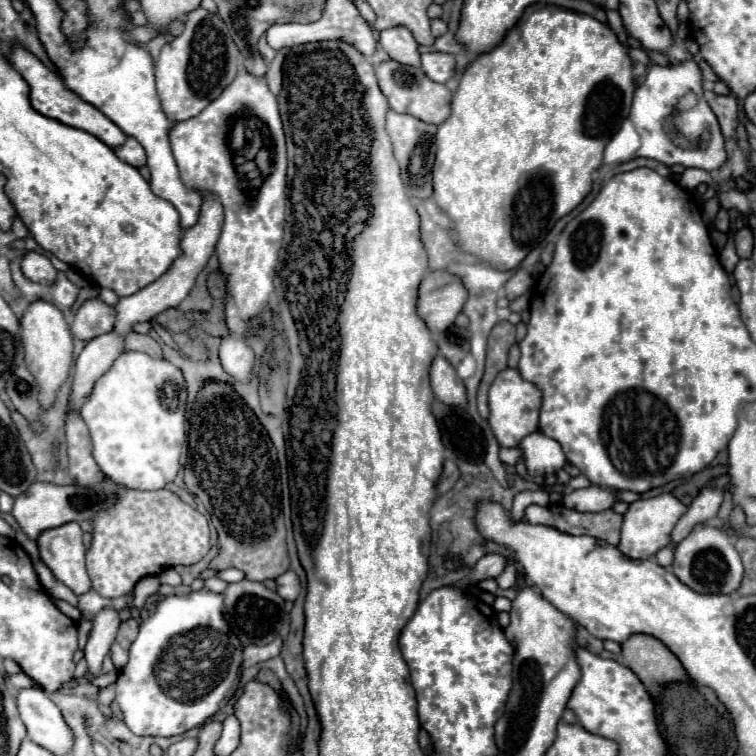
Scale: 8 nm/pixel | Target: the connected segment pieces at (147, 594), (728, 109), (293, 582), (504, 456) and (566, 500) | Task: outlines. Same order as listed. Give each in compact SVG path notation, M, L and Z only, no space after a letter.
M147 576L143 580L139 580L139 584L135 586L135 608L143 608L143 604L147 602L147 598L151 598L153 594L157 594L161 582L159 582L159 576Z
M705 92L705 100L707 100L709 106L713 108L725 140L733 138L733 136L737 134L735 130L737 130L737 126L739 126L737 98L735 98L733 94L729 94L729 96L717 96L717 94L713 94L713 92Z
M287 570L285 574L281 574L275 582L277 582L277 594L279 594L283 600L293 602L293 600L299 596L301 586L299 586L299 578L297 578L297 574L295 574L293 570Z
M499 448L499 458L501 458L501 462L503 464L515 464L517 460L519 460L519 456L521 456L521 448Z
M589 486L581 490L573 490L563 496L563 506L579 512L603 512L613 508L617 502L617 492L605 486Z

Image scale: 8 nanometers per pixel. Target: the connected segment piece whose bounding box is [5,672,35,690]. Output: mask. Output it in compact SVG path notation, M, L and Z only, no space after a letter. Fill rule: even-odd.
M19 672L19 674L15 674L15 676L7 674L7 676L5 676L5 680L7 680L9 684L13 684L17 690L21 690L21 688L29 688L29 686L33 686L33 684L35 684L35 682L33 682L27 674L23 674L23 672Z

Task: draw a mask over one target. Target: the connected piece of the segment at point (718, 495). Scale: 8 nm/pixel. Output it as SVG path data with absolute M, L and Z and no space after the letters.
M725 474L718 478L715 488L711 488L711 486L701 488L701 492L697 494L697 498L691 502L689 510L681 516L681 520L673 528L673 532L671 532L673 544L677 544L679 540L683 540L683 536L687 536L687 532L691 532L691 528L695 524L711 522L717 516L719 506L723 502L723 491L727 483L729 483L729 476Z

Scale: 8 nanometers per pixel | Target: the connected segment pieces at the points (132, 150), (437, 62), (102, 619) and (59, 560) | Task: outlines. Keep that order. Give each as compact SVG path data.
M127 138L127 142L125 142L123 146L119 146L119 148L115 148L113 152L115 152L123 162L131 164L133 168L139 168L139 166L145 164L145 150L143 150L143 146L141 146L135 138Z
M429 52L421 56L421 70L435 82L447 82L455 76L457 62L453 54L443 52Z
M113 606L103 608L93 618L93 628L89 632L89 640L85 646L85 660L93 676L99 676L103 658L109 654L109 648L117 636L117 630L119 630L119 610Z
M77 522L41 532L37 546L41 560L53 570L57 580L69 586L77 596L91 590L91 580L85 570L83 532Z

